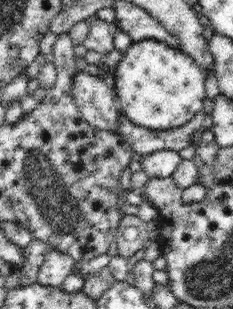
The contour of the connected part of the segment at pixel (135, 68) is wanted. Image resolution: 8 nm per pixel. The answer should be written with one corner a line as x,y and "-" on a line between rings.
142,40
132,43
115,66
113,91
121,103
121,112
133,124
151,130
176,129
186,125
196,113
202,111
207,98
204,77
204,70
183,51
174,49
163,41

